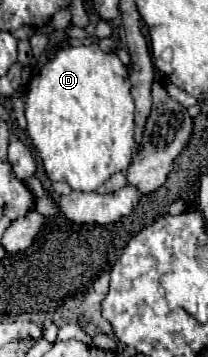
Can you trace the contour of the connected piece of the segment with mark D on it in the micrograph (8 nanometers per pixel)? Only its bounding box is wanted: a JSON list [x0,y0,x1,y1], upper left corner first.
[23,43,135,191]

